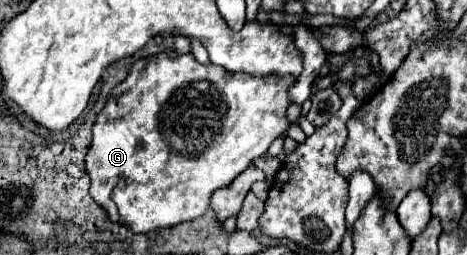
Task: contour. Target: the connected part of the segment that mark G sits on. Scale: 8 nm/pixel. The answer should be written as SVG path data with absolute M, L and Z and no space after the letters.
M166 51L160 55L154 55L150 59L142 59L136 61L132 65L132 71L128 73L128 77L112 89L110 99L106 103L106 107L102 109L102 113L98 115L96 123L94 123L94 139L92 145L86 153L86 173L92 181L90 185L90 195L92 199L102 205L102 209L108 211L110 221L114 223L122 223L128 229L132 229L134 233L150 233L156 229L168 229L186 221L194 221L198 217L202 217L202 213L208 211L210 207L210 195L216 189L222 189L226 185L230 185L242 171L246 171L250 167L250 163L258 157L264 155L270 147L270 143L280 137L288 127L288 119L286 119L286 109L290 105L290 99L286 95L286 89L294 83L294 77L252 77L246 73L230 73L224 67L218 65L202 65L194 59L194 55L182 55L178 51Z

